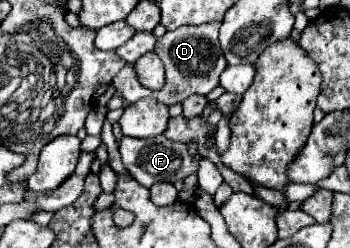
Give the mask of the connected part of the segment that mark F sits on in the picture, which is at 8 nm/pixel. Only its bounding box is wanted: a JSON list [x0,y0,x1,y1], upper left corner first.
[118,136,198,188]

